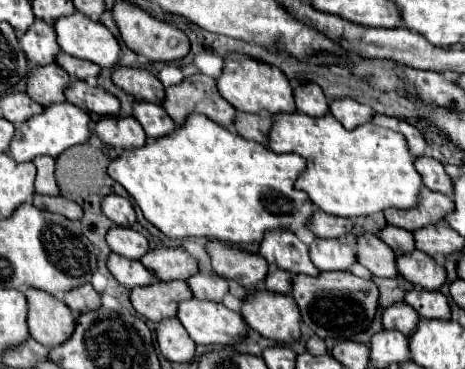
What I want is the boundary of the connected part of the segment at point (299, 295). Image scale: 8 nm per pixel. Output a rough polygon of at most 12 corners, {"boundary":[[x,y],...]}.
{"boundary":[[349,271],[295,275],[303,323],[351,339],[377,311],[377,285]]}

